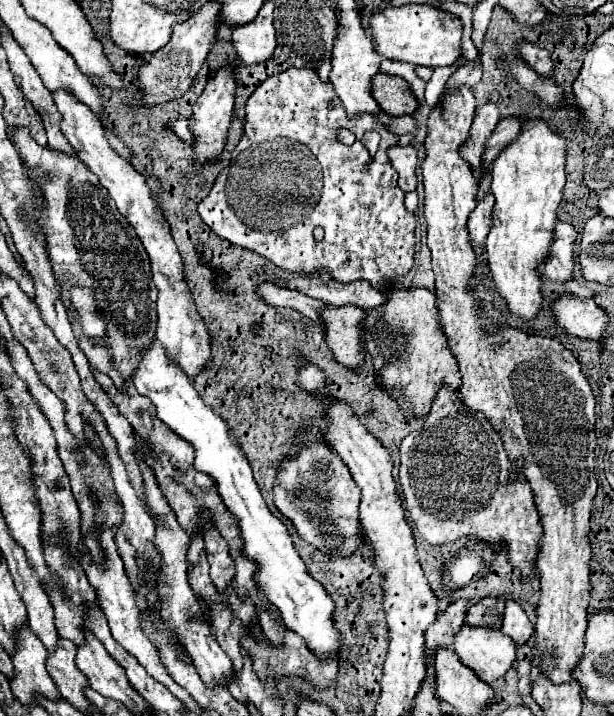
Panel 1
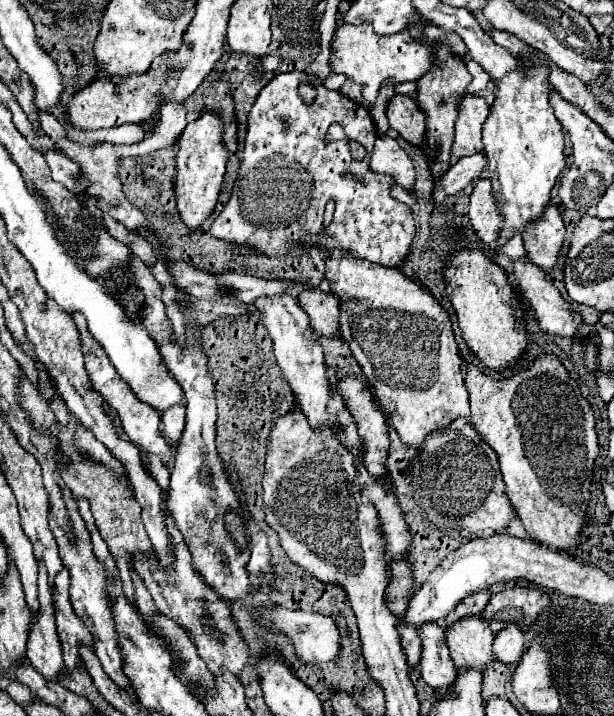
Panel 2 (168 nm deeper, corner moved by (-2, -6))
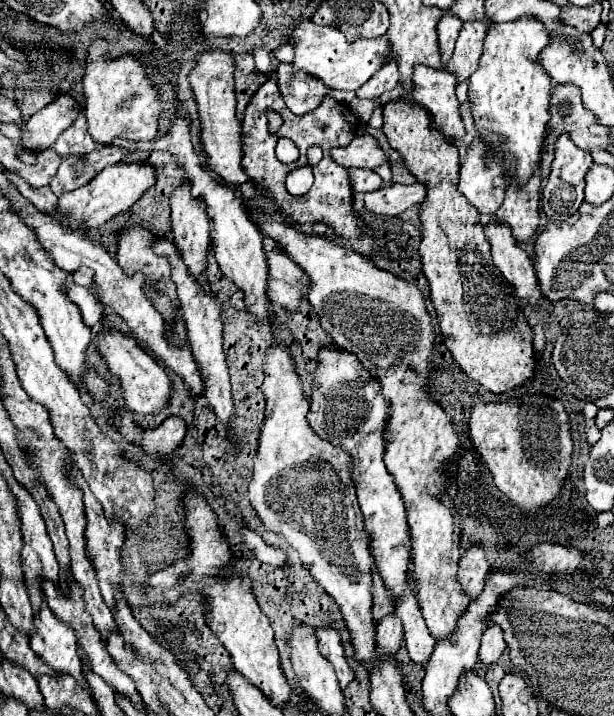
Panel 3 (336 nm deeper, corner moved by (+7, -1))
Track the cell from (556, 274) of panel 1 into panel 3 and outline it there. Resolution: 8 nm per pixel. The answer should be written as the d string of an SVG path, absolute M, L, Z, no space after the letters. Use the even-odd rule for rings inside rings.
M537 173L535 177L531 177L531 181L527 183L527 189L523 189L523 193L519 193L519 189L509 187L505 191L503 205L495 213L499 219L503 219L511 227L513 237L519 243L525 243L527 239L531 239L537 233L539 185L541 185L541 177Z

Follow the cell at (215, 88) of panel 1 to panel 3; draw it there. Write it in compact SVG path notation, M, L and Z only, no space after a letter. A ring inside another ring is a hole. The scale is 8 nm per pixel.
M183 181L171 193L171 223L183 261L195 277L205 271L205 257L211 243L211 223L201 197L191 197L191 183Z

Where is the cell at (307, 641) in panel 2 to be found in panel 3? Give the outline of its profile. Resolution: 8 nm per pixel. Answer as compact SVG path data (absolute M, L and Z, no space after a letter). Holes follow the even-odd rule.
M315 627L315 635L317 635L317 643L319 643L319 653L333 665L339 685L341 685L341 689L345 689L345 685L353 679L353 671L347 665L339 633L331 627Z

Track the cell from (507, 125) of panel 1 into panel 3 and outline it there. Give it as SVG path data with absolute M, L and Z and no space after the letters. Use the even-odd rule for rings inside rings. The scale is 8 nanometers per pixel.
M421 181L413 185L387 185L365 195L365 209L381 215L399 215L405 209L419 205L427 197L427 185Z

